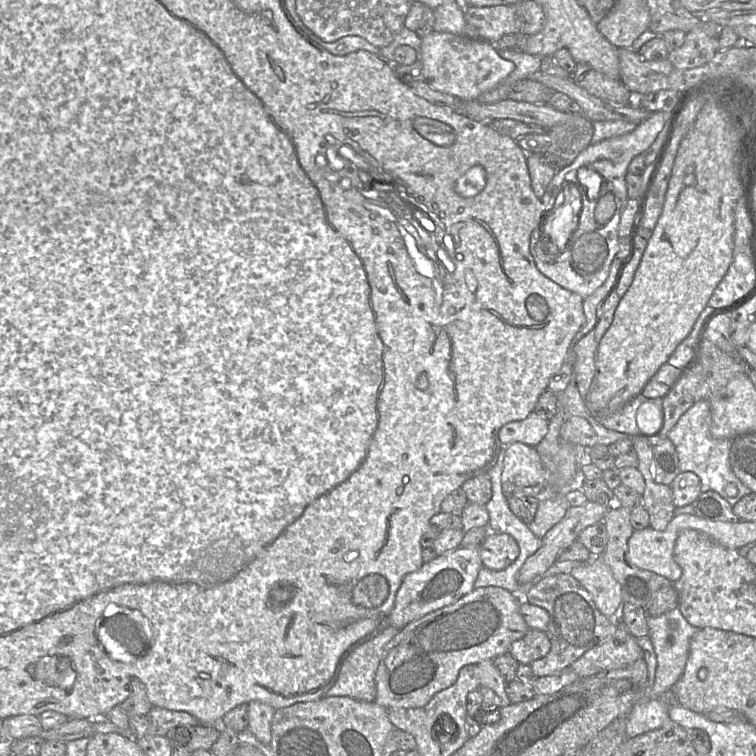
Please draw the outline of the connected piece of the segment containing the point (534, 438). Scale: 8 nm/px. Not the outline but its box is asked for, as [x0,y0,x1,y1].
[498,410,549,447]

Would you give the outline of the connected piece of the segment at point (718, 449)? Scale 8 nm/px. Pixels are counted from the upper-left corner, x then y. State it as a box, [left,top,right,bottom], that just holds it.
[667,400,752,506]

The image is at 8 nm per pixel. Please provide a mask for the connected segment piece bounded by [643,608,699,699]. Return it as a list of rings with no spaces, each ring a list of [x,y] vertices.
[[[679,608],[657,617],[647,615],[647,624],[649,627],[648,637],[657,657],[657,668],[654,684],[647,687],[646,697],[643,699],[658,699],[667,695],[683,674],[689,656],[690,641],[699,629],[685,619]]]

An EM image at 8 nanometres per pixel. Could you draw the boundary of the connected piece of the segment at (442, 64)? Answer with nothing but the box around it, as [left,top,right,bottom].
[418,31,515,101]

